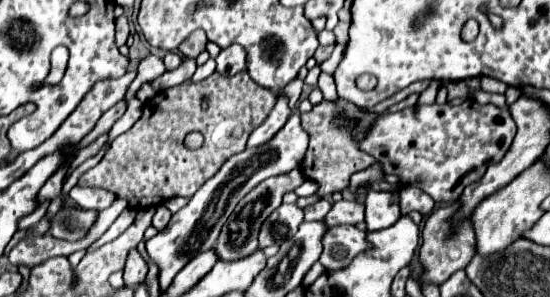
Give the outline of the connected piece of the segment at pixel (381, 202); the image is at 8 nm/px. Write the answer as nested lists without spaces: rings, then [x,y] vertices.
[[[369,191],[365,197],[365,225],[367,231],[379,231],[391,227],[399,213],[399,195],[385,191]]]

